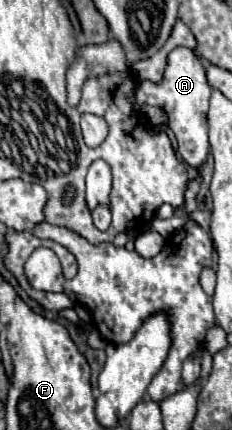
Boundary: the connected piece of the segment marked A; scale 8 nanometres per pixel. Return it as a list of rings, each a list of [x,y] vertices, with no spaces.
[[[175,47],[169,53],[165,75],[161,83],[149,83],[145,79],[137,81],[137,103],[143,105],[153,105],[161,107],[167,113],[167,123],[169,129],[173,131],[177,143],[179,143],[179,153],[181,159],[199,169],[207,157],[209,149],[209,137],[207,137],[207,109],[209,109],[209,97],[211,97],[211,87],[205,77],[205,69],[197,57],[195,51],[189,51],[189,47]]]

